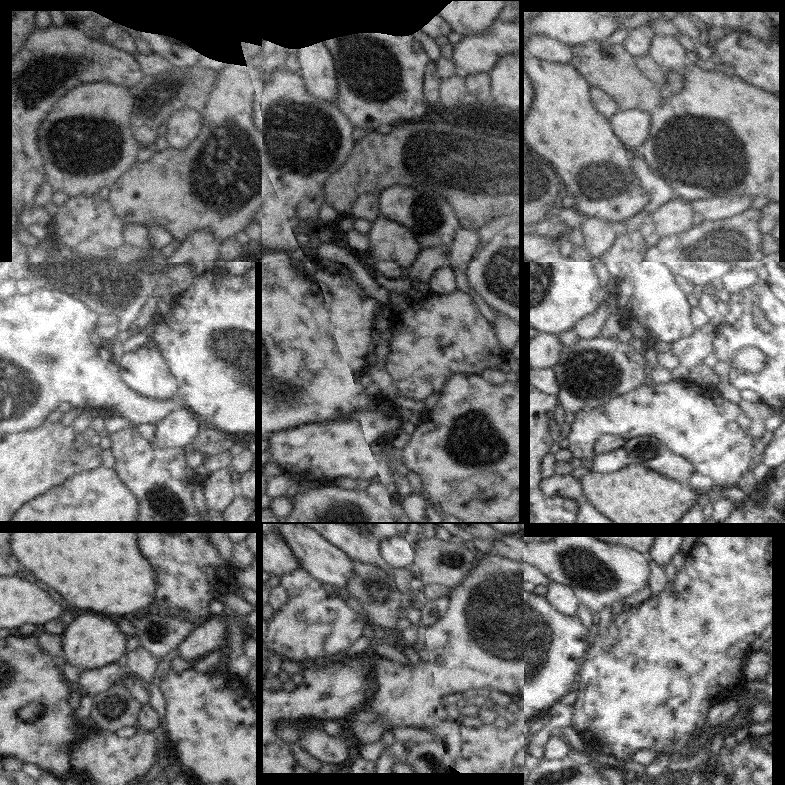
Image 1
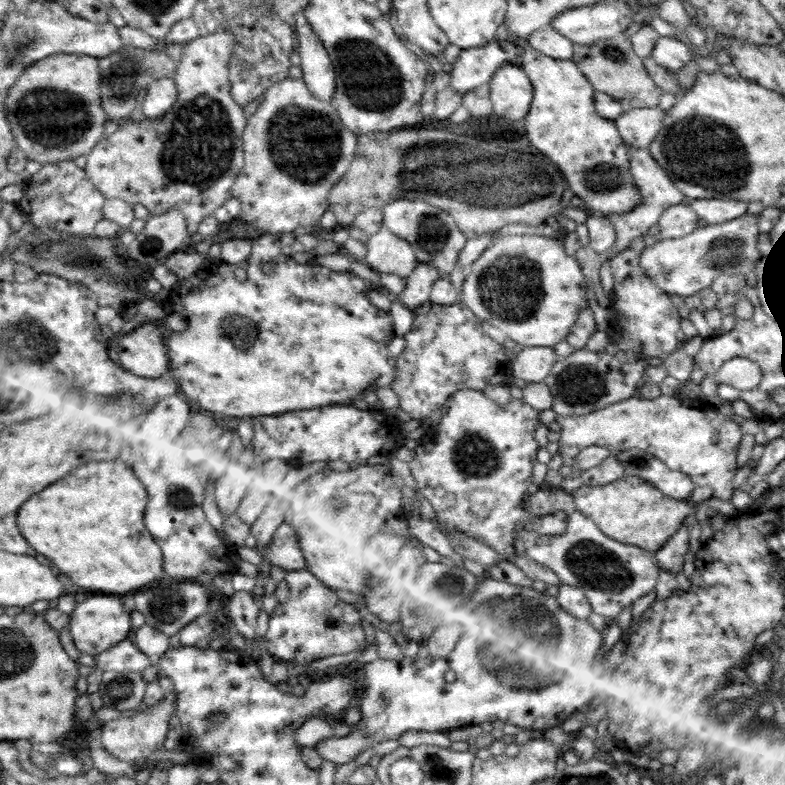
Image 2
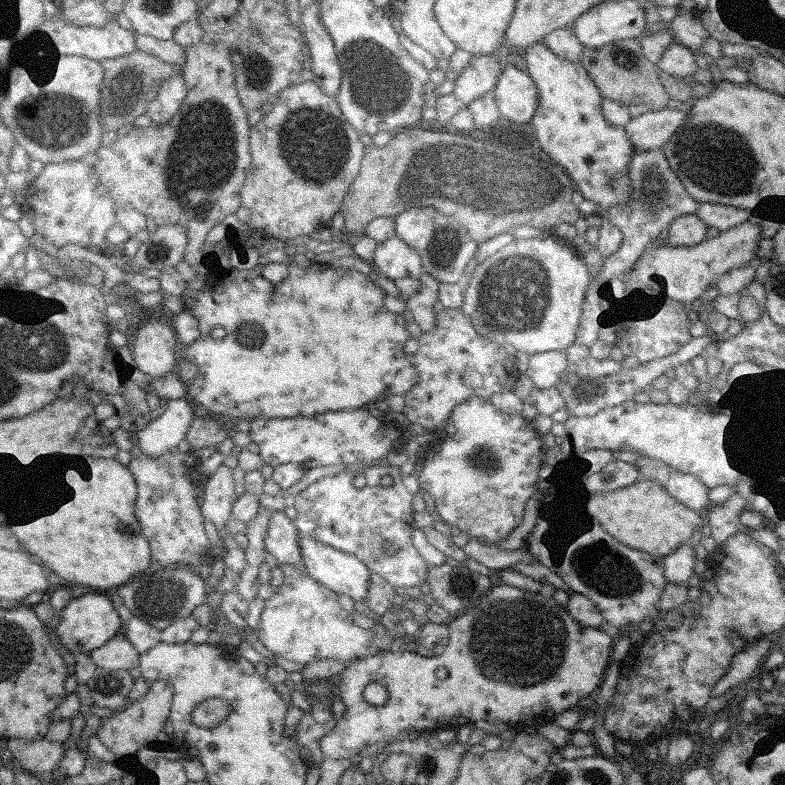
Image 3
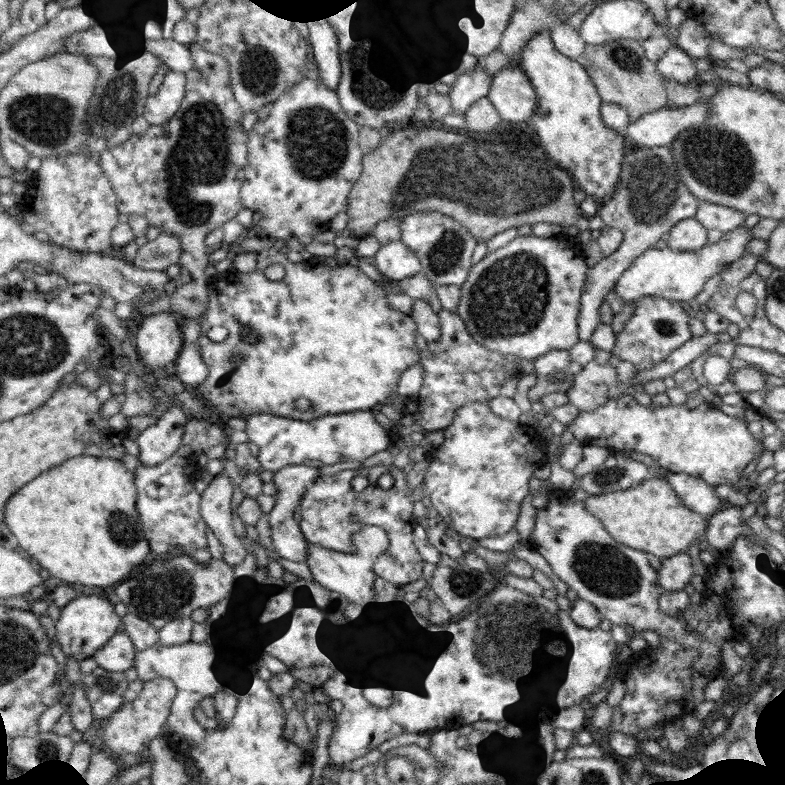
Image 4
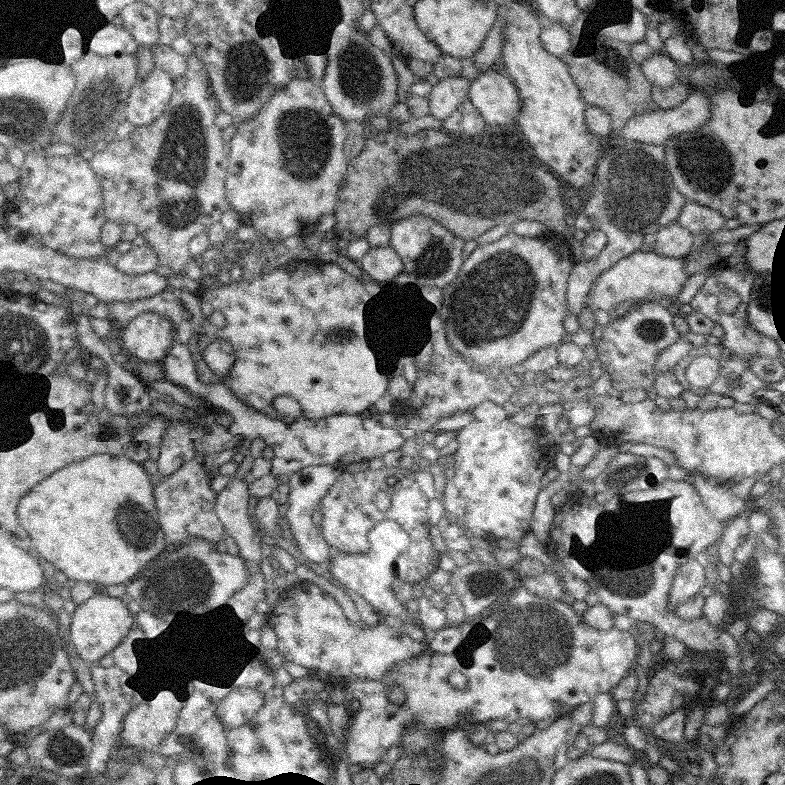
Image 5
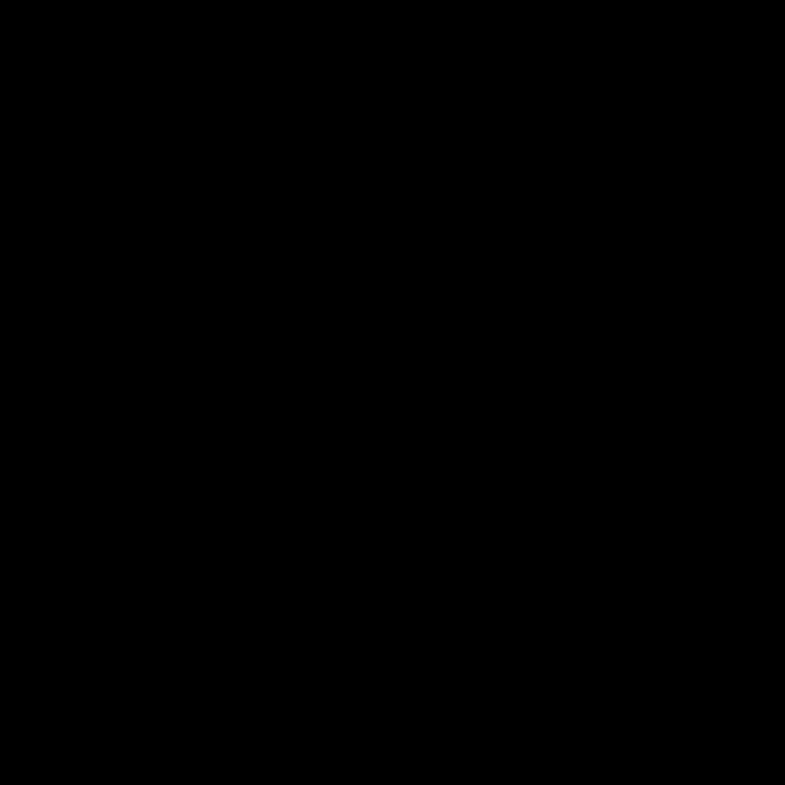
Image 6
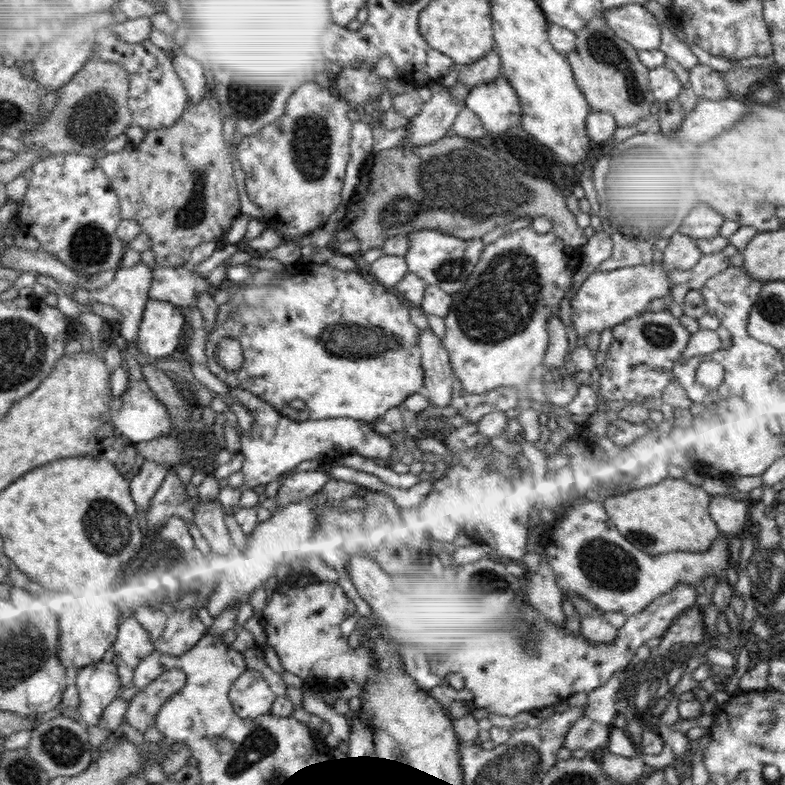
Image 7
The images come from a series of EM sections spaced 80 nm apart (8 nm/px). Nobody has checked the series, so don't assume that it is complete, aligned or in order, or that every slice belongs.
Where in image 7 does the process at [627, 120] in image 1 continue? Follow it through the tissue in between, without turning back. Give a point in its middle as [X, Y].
[711, 118]

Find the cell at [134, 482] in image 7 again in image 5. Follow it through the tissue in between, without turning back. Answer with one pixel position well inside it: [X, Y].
[176, 445]

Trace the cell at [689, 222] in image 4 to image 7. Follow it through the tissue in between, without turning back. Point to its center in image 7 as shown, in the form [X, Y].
[682, 254]

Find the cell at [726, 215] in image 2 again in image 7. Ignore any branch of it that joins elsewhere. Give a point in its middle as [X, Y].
[703, 222]

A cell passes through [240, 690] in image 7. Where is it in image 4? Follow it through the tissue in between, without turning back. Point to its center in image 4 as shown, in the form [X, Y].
[215, 712]

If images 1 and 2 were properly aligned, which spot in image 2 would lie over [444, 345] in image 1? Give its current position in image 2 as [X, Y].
[445, 358]

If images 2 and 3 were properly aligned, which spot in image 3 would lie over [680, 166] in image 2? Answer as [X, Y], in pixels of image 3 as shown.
[688, 170]

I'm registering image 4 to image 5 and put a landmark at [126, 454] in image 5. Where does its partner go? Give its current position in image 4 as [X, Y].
[111, 455]

